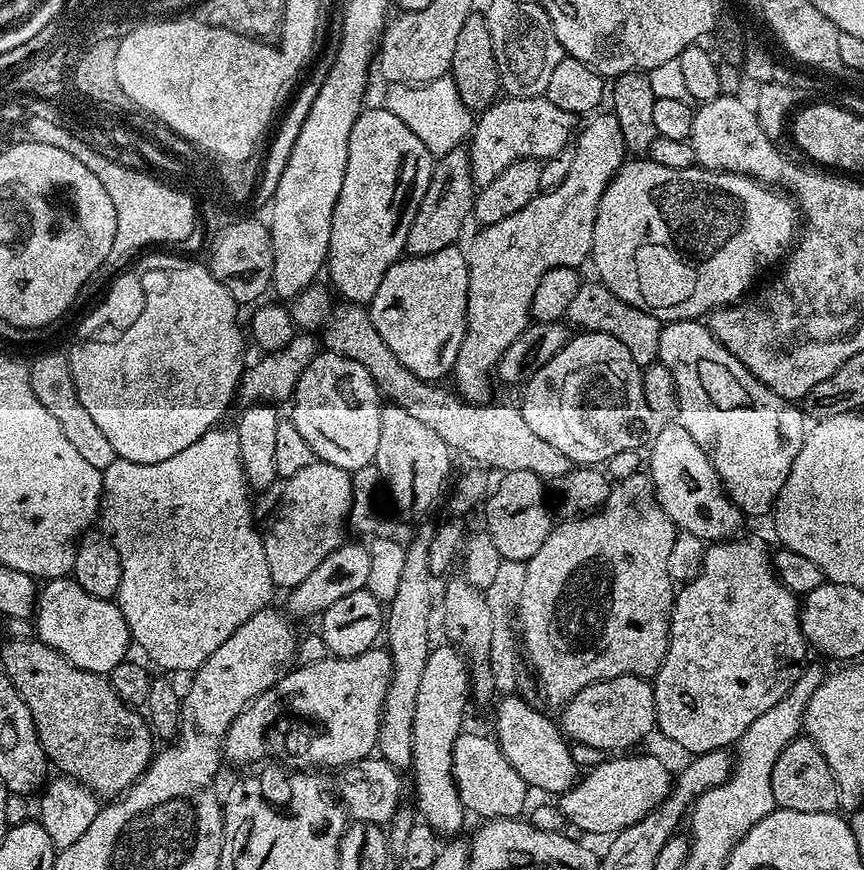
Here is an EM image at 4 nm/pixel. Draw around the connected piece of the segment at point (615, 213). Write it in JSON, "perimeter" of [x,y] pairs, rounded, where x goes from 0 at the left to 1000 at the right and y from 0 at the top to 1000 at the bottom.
{"perimeter":[[[731,182],[731,185],[728,183],[714,195],[713,201],[701,214],[696,231],[692,232],[692,246],[688,251],[688,278],[685,279],[683,303],[690,307],[691,315],[689,316],[694,325],[704,330],[720,347],[738,353],[740,356],[750,357],[767,370],[810,368],[828,359],[831,354],[840,354],[843,351],[859,345],[867,332],[876,325],[876,323],[874,324],[875,313],[882,311],[888,303],[896,302],[898,298],[902,300],[909,293],[913,282],[922,275],[922,271],[922,236],[906,220],[881,211],[870,202],[860,202],[853,198],[823,198],[821,193],[809,191],[791,193],[789,195],[775,195],[775,191],[762,191],[762,186],[749,182]]]}

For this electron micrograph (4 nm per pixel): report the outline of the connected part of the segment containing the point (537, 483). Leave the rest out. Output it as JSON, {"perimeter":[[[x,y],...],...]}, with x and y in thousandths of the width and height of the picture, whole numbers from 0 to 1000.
{"perimeter":[[[613,540],[584,543],[578,551],[579,553],[575,556],[573,553],[572,560],[568,562],[567,569],[558,584],[561,595],[565,597],[563,610],[567,614],[572,628],[576,628],[580,645],[602,644],[601,646],[609,646],[613,641],[618,641],[618,637],[623,637],[627,623],[632,623],[632,618],[641,606],[641,597],[639,598],[638,591],[634,590],[634,579],[630,576],[632,556],[623,545],[613,545]]]}

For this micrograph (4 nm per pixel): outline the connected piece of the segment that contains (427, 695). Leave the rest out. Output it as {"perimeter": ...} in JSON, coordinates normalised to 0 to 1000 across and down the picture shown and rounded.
{"perimeter":[[[501,744],[493,756],[493,766],[488,771],[488,784],[484,790],[484,802],[480,808],[478,830],[478,869],[475,882],[477,897],[481,900],[481,929],[487,933],[490,946],[498,948],[510,962],[523,963],[537,947],[539,930],[532,914],[528,897],[523,892],[523,863],[525,853],[538,840],[537,817],[544,806],[544,763],[527,744]]]}

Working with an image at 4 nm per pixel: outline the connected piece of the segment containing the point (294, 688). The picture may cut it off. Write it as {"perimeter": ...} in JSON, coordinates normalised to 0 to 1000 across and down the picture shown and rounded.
{"perimeter":[[[440,743],[410,756],[390,754],[339,767],[316,791],[304,795],[297,805],[289,806],[280,821],[271,825],[259,849],[258,872],[269,878],[296,878],[316,869],[319,872],[316,875],[328,876],[343,885],[360,884],[356,883],[360,878],[376,878],[392,885],[400,878],[422,874],[436,863],[440,823],[453,775],[454,755]]]}

